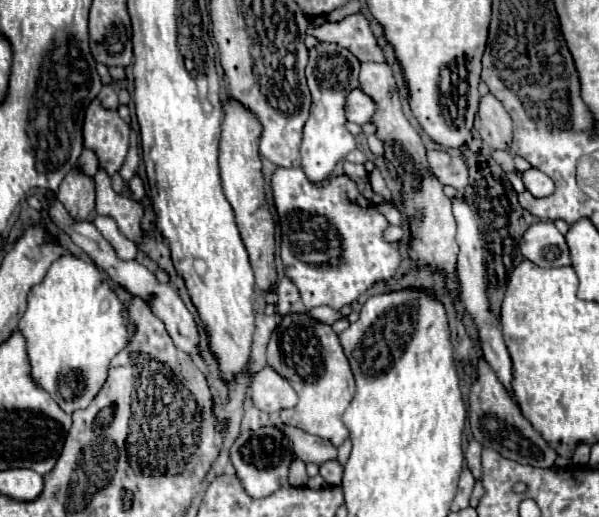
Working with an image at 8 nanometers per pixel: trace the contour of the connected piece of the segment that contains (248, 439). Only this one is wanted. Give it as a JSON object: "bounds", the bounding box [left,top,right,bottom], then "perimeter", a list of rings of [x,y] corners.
{"bounds":[231,427,293,499],"perimeter":[[[261,427],[255,431],[243,431],[231,445],[231,461],[245,493],[253,499],[267,497],[287,483],[289,465],[293,461],[293,451],[287,437],[277,427]]]}

